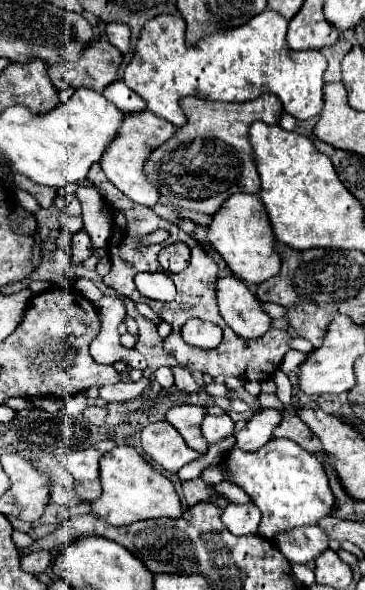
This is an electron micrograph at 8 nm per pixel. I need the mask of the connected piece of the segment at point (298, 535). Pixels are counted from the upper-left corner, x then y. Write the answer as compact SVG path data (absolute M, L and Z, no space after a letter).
M298 526L278 532L274 536L274 542L292 564L304 564L308 560L314 560L328 548L328 538L318 526Z

